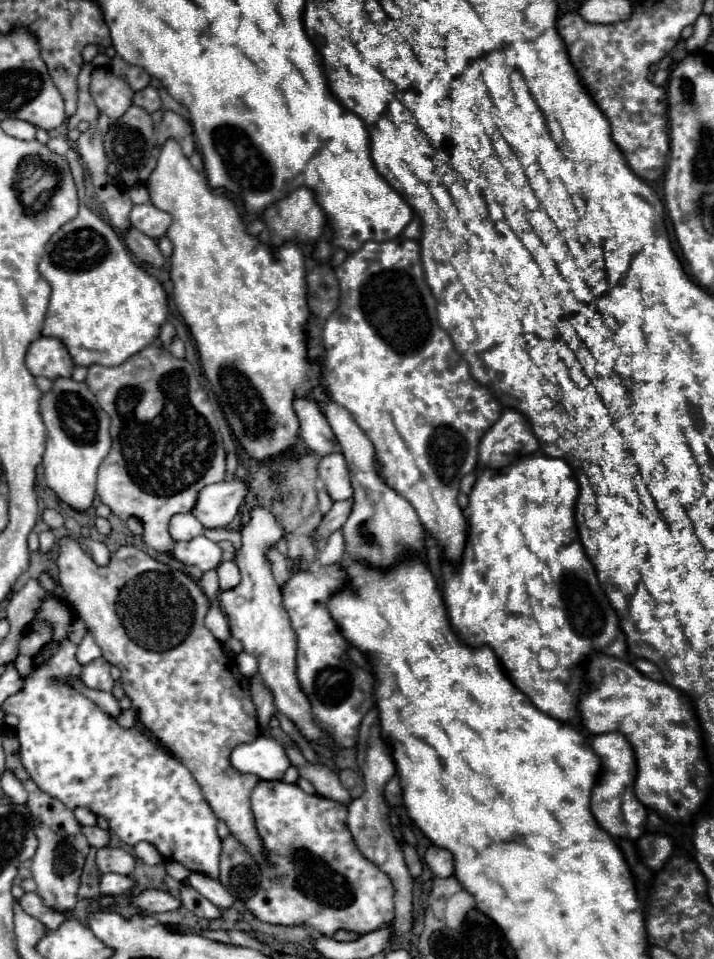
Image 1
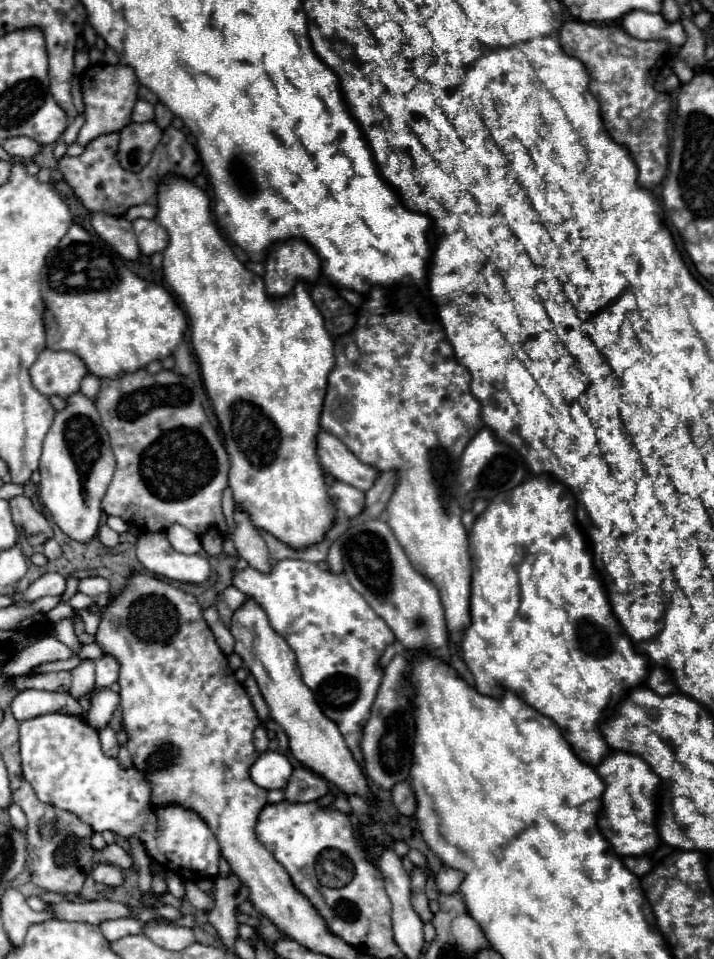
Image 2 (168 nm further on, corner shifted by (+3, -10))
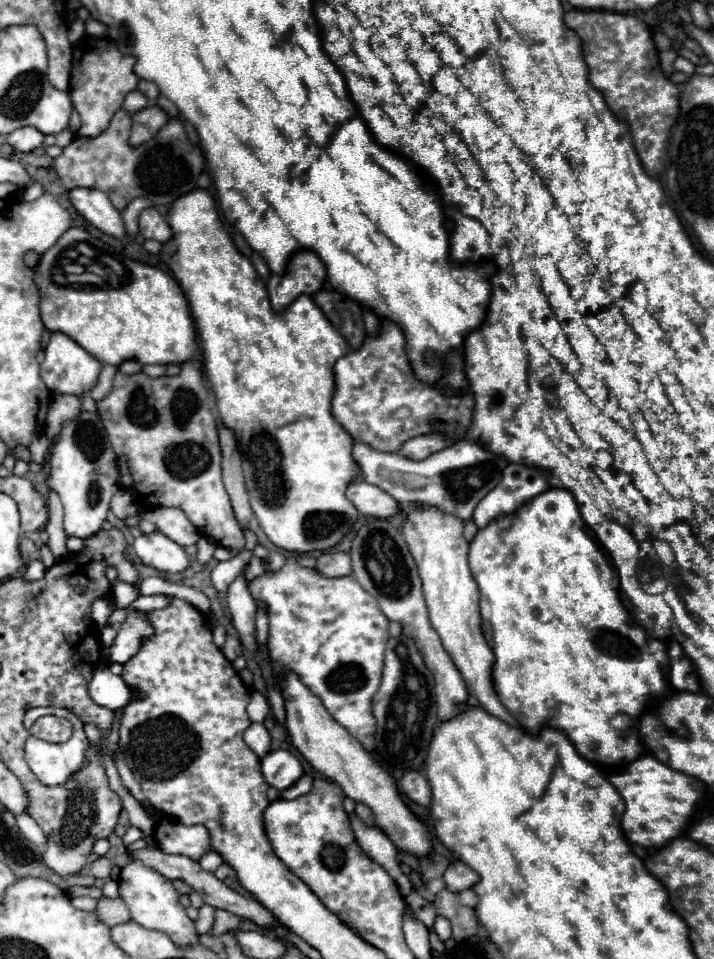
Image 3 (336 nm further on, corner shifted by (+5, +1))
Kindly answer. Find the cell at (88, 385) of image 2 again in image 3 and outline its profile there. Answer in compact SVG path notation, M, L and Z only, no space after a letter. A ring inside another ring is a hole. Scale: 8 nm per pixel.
M104 365L104 367L102 367L96 387L90 389L90 397L92 397L94 401L100 401L102 397L106 397L106 395L110 393L110 389L112 389L112 379L114 379L114 373L116 373L116 371L118 371L118 369L112 367L112 365Z

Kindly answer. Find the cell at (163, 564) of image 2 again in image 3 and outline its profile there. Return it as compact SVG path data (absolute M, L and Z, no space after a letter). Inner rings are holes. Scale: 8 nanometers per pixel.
M162 531L144 533L134 539L134 551L140 561L164 573L180 573L190 567L190 557L184 547L168 539Z

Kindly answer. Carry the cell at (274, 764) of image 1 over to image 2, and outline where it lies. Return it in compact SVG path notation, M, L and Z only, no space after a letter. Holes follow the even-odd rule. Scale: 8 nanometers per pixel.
M264 752L250 768L252 780L266 790L284 790L292 774L292 764L280 752Z

